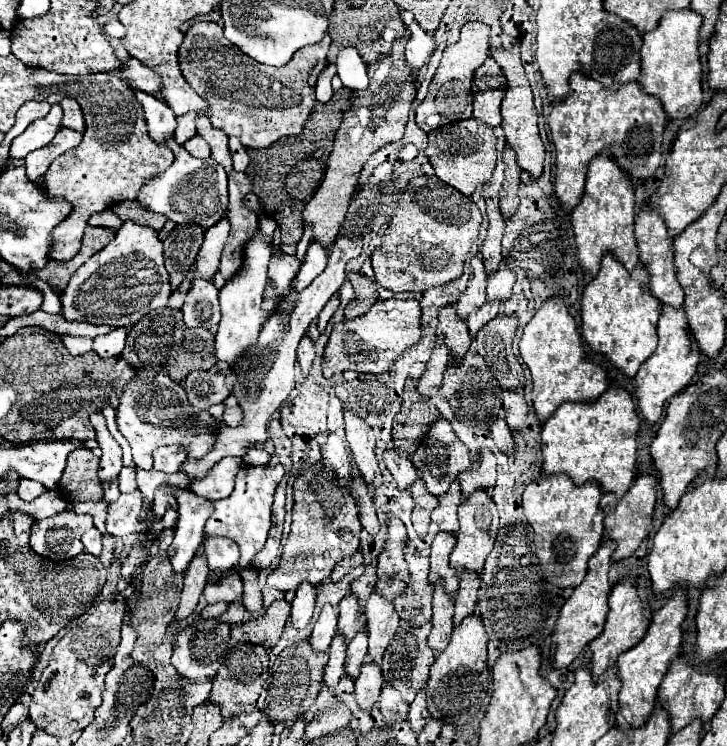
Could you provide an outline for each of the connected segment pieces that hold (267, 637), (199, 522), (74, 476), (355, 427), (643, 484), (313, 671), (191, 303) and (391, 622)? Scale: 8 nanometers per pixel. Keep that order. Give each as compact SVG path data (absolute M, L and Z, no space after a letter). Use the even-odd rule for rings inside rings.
M286 599L274 601L262 615L232 625L232 637L238 641L264 645L270 649L278 643L280 633L288 621L288 615L290 615L290 603Z
M190 491L178 493L178 507L180 517L176 523L174 541L168 547L168 557L176 571L184 571L204 541L204 525L214 507L212 501L206 501Z
M78 447L70 453L58 491L66 501L100 501L104 497L98 481L100 459L86 447Z
M344 409L344 421L346 421L346 441L352 449L354 461L364 477L364 481L370 487L378 487L382 483L382 475L378 469L378 461L374 455L374 433L372 427L362 421L352 409Z
M650 475L636 477L630 491L620 501L616 501L616 497L610 495L610 493L600 499L600 507L606 515L606 519L604 519L604 537L616 541L616 551L612 555L614 563L630 557L640 547L640 543L648 535L648 527L652 523L654 503L656 503L656 479L650 477Z
M298 641L290 647L286 647L272 663L270 667L270 681L264 689L266 693L266 701L264 701L264 709L262 715L264 717L272 717L272 721L282 721L286 727L292 727L294 721L312 709L314 699L320 691L322 685L322 675L324 675L324 667L328 661L328 653L314 653L314 649L310 649L310 641Z
M212 279L194 281L194 285L186 295L182 313L184 323L188 327L206 327L212 333L216 333L220 321L220 305L218 305L218 289Z
M372 593L366 603L366 617L368 617L368 655L370 661L378 663L390 645L390 639L396 633L396 627L400 623L400 617L394 609L392 601L382 599L380 593Z

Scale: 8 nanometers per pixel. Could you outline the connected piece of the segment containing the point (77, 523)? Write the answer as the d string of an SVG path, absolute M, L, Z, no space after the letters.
M62 511L54 517L36 521L30 533L30 547L50 561L72 559L84 551L80 541L82 533L92 529L90 515L78 515L74 511Z

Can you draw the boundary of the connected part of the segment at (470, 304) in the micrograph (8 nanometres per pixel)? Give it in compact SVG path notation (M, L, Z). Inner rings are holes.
M476 253L472 257L472 273L470 273L468 287L456 301L458 317L466 319L470 311L474 311L476 307L480 307L484 303L486 303L486 269L482 263L482 255Z

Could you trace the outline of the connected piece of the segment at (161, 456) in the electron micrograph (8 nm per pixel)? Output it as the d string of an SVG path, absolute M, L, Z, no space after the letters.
M164 445L154 451L154 469L162 473L176 473L180 471L182 461L188 457L184 445Z

